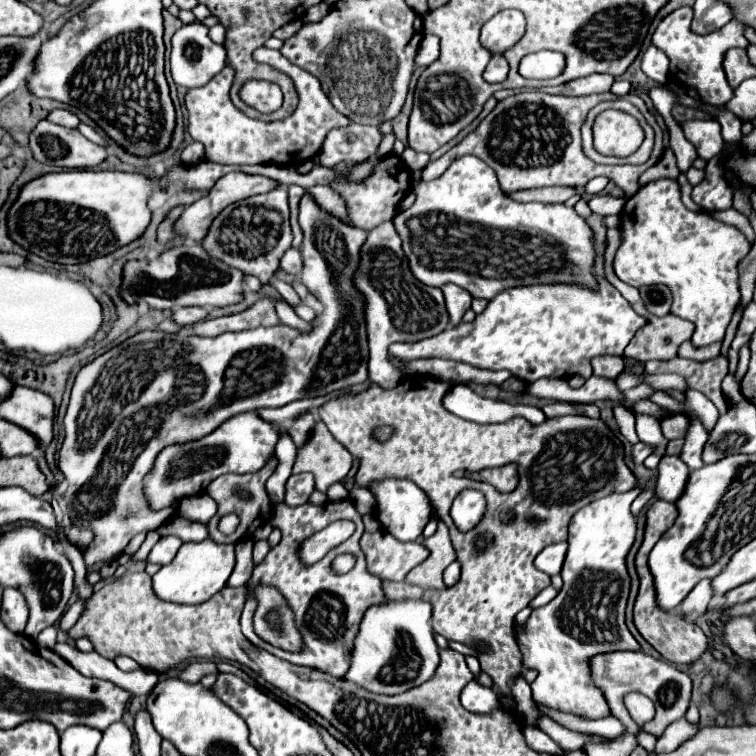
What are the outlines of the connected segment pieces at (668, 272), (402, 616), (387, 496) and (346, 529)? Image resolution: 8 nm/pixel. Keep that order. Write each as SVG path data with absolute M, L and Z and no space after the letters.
M672 178L648 182L626 200L620 214L620 232L622 244L614 256L616 276L634 288L648 284L670 286L674 296L672 314L696 326L692 344L722 342L740 302L738 262L752 248L746 236L710 214L688 210L680 200L678 182Z
M388 600L368 608L354 640L352 666L346 680L376 694L400 694L430 680L440 664L438 644L432 628L432 606L424 600Z
M386 478L386 480L372 482L370 492L374 494L374 500L376 500L376 508L378 508L376 516L380 524L384 526L382 530L392 534L400 542L416 540L422 534L432 514L432 504L428 502L428 496L422 488L418 488L414 482L404 480L404 478Z
M348 520L332 522L324 530L316 532L308 540L304 540L304 544L300 546L300 558L302 558L302 562L306 562L306 564L318 562L332 548L336 548L338 544L342 544L344 540L348 540L352 536L352 532L354 532L354 524L352 522L348 522Z

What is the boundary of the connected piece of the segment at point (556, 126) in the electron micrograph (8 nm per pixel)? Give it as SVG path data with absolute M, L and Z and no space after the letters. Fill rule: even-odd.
M532 94L532 96L512 96L494 108L490 116L484 118L478 130L464 138L456 148L448 150L436 162L430 162L420 180L438 178L458 156L474 154L480 156L498 176L500 188L504 194L512 194L528 188L542 186L574 186L582 188L594 176L606 176L618 188L624 190L624 196L632 196L632 166L600 166L588 160L582 152L580 128L586 120L586 114L598 104L610 100L610 94L594 94L582 98L550 96L550 94ZM596 172L596 174L594 174Z

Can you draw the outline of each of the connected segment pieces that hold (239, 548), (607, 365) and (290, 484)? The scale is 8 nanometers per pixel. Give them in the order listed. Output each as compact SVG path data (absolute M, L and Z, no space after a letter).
M252 538L244 540L244 542L238 542L236 544L236 568L228 580L228 586L244 586L250 576L252 576L252 568L254 568L254 562L252 562Z
M596 356L592 368L596 376L618 376L624 370L624 360L620 356Z
M292 474L285 485L285 500L288 506L300 506L308 502L310 494L314 492L314 478L312 474Z

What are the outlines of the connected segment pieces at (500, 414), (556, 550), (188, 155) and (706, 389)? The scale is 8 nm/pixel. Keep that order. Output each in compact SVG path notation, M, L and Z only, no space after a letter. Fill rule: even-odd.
M456 384L444 396L444 408L452 414L476 423L501 423L515 416L526 418L530 424L542 424L544 412L536 406L512 405L501 400L482 398L466 384Z
M558 542L558 544L550 544L546 546L534 560L534 566L542 572L546 572L548 576L560 574L562 564L564 564L564 556L566 556L568 544L566 542Z
M192 142L192 144L188 144L184 150L182 150L182 162L184 164L196 164L196 162L200 162L202 158L204 158L204 146L202 144L198 144L198 142Z
M678 356L668 362L646 362L646 372L676 372L686 378L690 388L704 392L716 404L720 414L728 410L728 402L720 390L720 384L728 374L728 360L722 356L706 362L686 360Z

